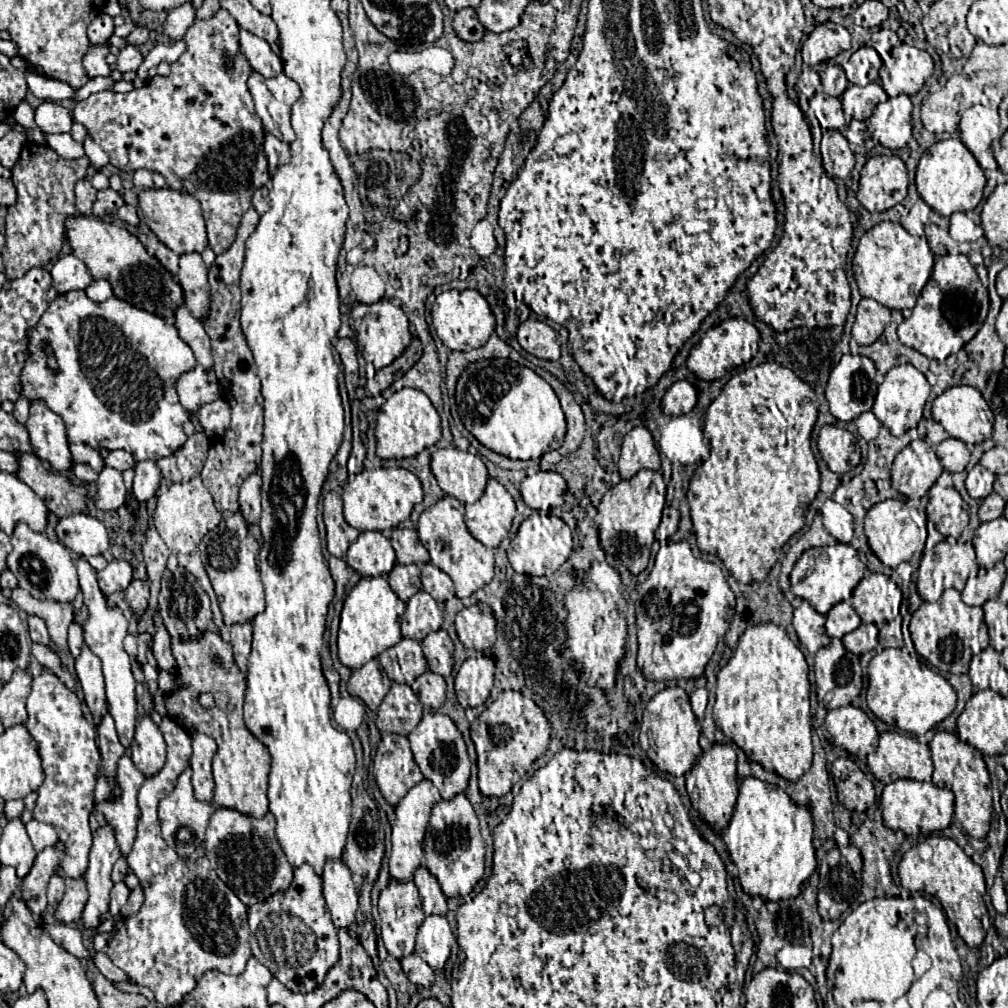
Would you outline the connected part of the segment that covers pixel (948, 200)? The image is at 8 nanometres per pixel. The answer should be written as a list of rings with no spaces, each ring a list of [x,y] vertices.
[[[948,138],[932,144],[918,162],[916,188],[920,192],[920,198],[940,216],[952,216],[958,210],[974,210],[982,200],[984,186],[984,170],[980,168],[974,154],[958,138]]]

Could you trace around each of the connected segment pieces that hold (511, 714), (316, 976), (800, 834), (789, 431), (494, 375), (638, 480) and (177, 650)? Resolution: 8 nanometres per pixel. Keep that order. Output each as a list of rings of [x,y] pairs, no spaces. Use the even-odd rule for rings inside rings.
[[[500,692],[500,696],[472,724],[472,742],[478,752],[478,786],[482,796],[500,798],[508,794],[532,762],[544,754],[548,740],[550,726],[544,712],[520,692]]]
[[[302,864],[294,870],[294,880],[286,892],[276,892],[266,902],[250,906],[248,924],[254,958],[290,992],[312,992],[312,988],[324,982],[328,968],[340,960],[338,930],[322,898],[322,880],[310,864]]]
[[[746,776],[740,782],[740,794],[734,806],[734,814],[728,826],[722,832],[722,838],[728,846],[732,862],[738,866],[738,880],[750,896],[762,896],[764,900],[786,900],[796,898],[802,892],[802,884],[816,870],[816,856],[813,846],[813,820],[808,808],[800,808],[800,804],[792,804],[790,796],[764,780],[754,776]]]
[[[764,362],[758,364],[754,368],[746,368],[744,372],[734,374],[724,386],[720,396],[708,406],[706,412],[706,422],[704,422],[704,436],[710,440],[710,458],[694,472],[692,480],[690,480],[690,488],[688,488],[688,504],[690,504],[690,514],[692,514],[692,522],[694,522],[694,534],[698,538],[698,548],[702,554],[714,554],[722,560],[722,564],[728,568],[728,572],[738,580],[738,582],[756,582],[756,580],[764,580],[768,576],[768,572],[772,570],[772,566],[776,564],[776,560],[782,554],[782,546],[804,526],[804,516],[808,506],[812,504],[812,500],[818,494],[820,488],[820,472],[818,472],[818,464],[816,458],[812,454],[810,448],[810,438],[812,438],[812,428],[816,424],[818,418],[818,398],[816,392],[802,382],[792,370],[776,364],[776,362]]]
[[[508,358],[470,364],[456,384],[456,404],[464,428],[480,444],[512,460],[540,458],[564,442],[566,420],[552,386],[534,370]]]
[[[640,470],[630,480],[622,480],[616,486],[612,486],[598,506],[596,524],[602,548],[608,554],[618,556],[632,574],[638,574],[648,566],[650,548],[664,508],[664,498],[666,498],[666,480],[662,476],[662,470]]]
[[[204,632],[198,642],[176,642],[172,640],[172,654],[178,662],[176,694],[166,700],[166,710],[172,720],[176,720],[188,734],[204,732],[212,736],[218,744],[218,752],[212,760],[214,772],[214,804],[220,808],[236,808],[244,816],[266,816],[268,812],[268,774],[270,774],[270,754],[262,742],[246,728],[242,708],[246,692],[246,676],[238,670],[232,644],[222,640],[216,632]],[[200,692],[214,694],[214,708],[202,708],[198,704]]]

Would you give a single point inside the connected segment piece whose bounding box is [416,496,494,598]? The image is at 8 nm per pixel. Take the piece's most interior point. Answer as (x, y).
(441, 528)

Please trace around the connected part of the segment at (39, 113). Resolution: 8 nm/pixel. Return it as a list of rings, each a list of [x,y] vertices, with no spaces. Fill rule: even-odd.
[[[44,102],[36,108],[36,124],[46,134],[62,134],[72,128],[72,114],[56,102]]]

